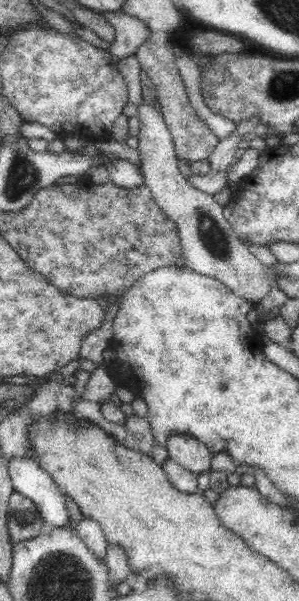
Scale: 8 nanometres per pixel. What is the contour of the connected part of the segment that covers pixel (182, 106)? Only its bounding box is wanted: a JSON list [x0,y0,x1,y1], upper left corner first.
[136,38,220,164]

